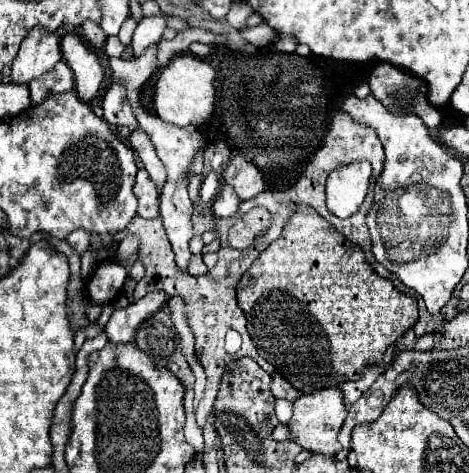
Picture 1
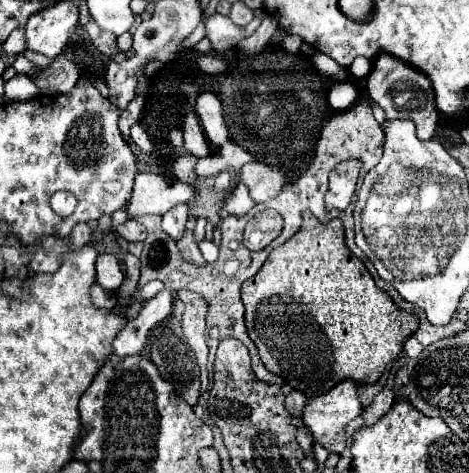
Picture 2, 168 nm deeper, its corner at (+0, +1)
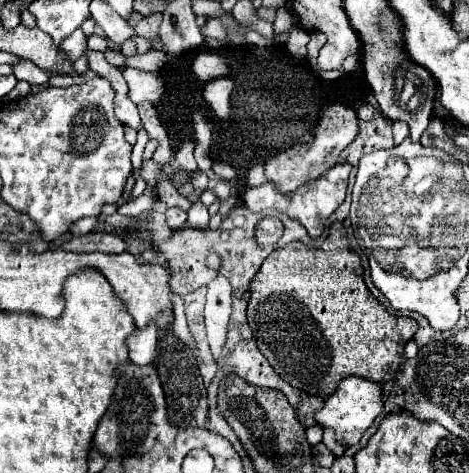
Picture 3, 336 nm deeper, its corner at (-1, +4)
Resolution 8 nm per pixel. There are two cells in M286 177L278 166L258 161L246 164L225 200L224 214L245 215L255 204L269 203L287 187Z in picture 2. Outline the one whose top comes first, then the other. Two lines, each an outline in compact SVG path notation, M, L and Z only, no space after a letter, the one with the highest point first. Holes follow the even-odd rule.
M252 161L242 168L237 182L246 185L256 203L269 203L287 187L286 177L278 166Z
M236 182L233 191L225 200L223 211L224 214L245 215L255 207L255 200L251 198L251 194L244 183Z

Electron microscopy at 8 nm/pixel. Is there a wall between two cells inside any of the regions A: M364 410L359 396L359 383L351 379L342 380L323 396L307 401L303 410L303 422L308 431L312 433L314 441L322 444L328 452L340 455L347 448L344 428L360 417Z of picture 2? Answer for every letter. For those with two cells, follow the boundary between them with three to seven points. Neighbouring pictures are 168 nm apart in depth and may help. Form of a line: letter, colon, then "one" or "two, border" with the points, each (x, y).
A: one

